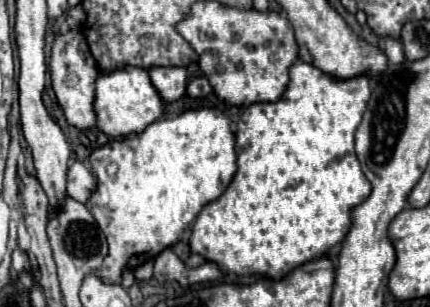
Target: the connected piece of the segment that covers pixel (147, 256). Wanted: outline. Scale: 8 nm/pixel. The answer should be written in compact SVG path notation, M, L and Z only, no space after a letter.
M218 108L188 110L176 118L152 122L142 134L98 146L88 156L88 162L96 186L86 202L86 208L92 212L108 240L108 256L94 274L106 284L120 284L122 272L126 268L132 270L138 264L156 258L162 250L174 246L184 228L200 214L202 206L206 206L210 200L216 200L226 190L236 172L234 132L230 130L228 118Z

